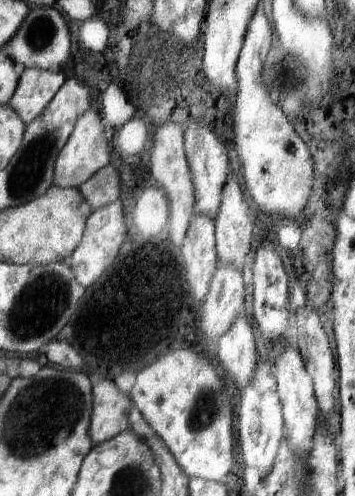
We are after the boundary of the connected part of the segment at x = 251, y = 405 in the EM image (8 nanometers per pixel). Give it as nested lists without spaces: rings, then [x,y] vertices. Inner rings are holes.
[[[257,359],[256,370],[248,382],[248,386],[240,391],[238,402],[238,440],[242,447],[242,459],[244,466],[256,468],[262,478],[266,478],[274,466],[274,460],[278,456],[278,446],[284,437],[285,422],[277,393],[275,373],[272,372],[272,364],[269,361],[262,362]]]

